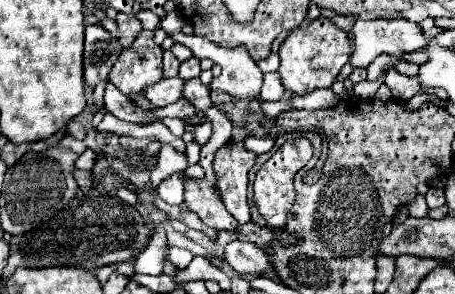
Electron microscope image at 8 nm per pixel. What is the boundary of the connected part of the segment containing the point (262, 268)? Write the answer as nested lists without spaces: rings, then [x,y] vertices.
[[[242,240],[230,242],[226,246],[226,262],[238,274],[264,276],[274,270],[272,260],[264,248],[252,244],[252,242],[242,242]]]

